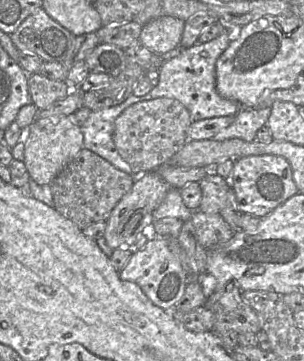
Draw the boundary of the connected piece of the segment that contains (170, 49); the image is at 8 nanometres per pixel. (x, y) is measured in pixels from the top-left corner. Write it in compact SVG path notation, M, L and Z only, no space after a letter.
M162 16L158 17L156 19L151 20L147 24L145 24L142 27L140 36L139 36L139 41L147 47L149 50L154 52L155 54L158 54L160 56L169 56L178 51L179 49L185 49L185 48L179 48L180 42L181 42L181 37L183 34L183 29L184 29L184 24L185 22L179 18L173 17L173 16Z

